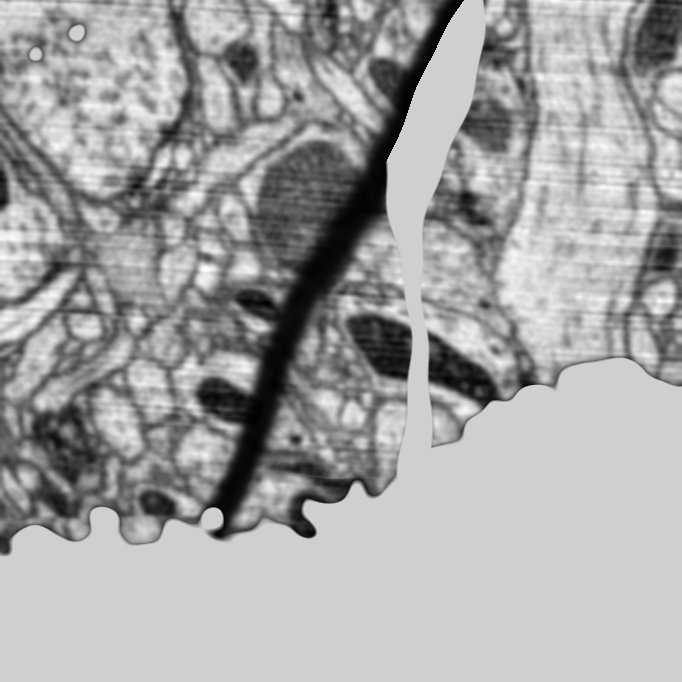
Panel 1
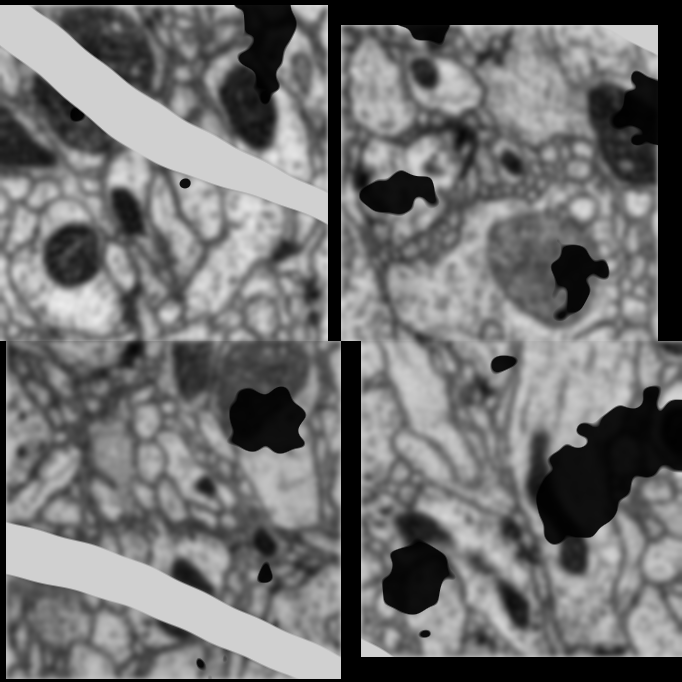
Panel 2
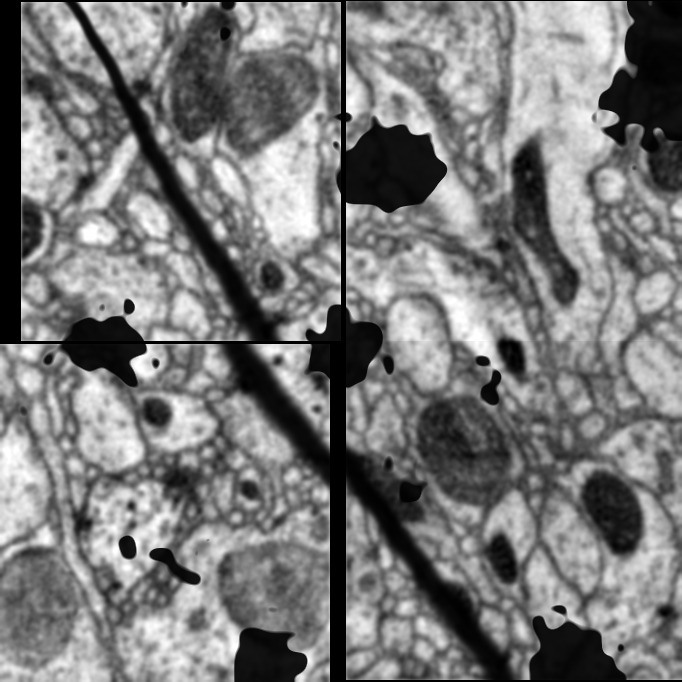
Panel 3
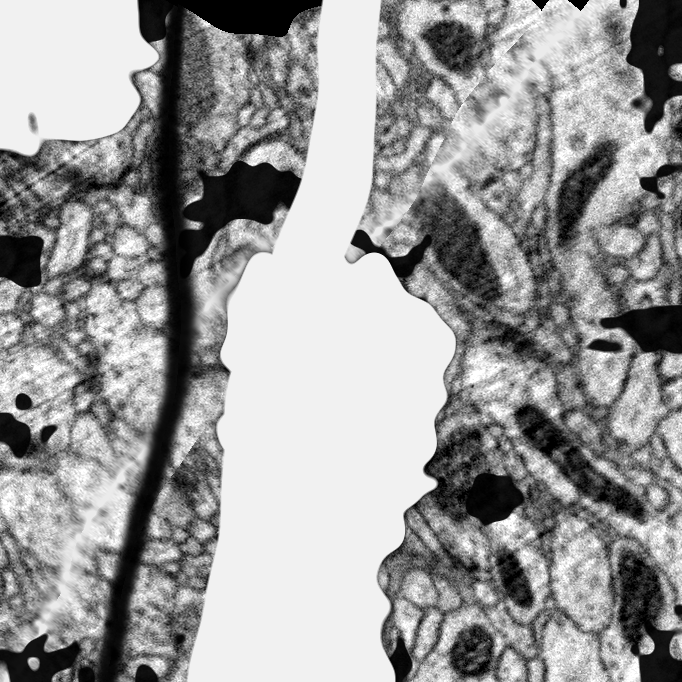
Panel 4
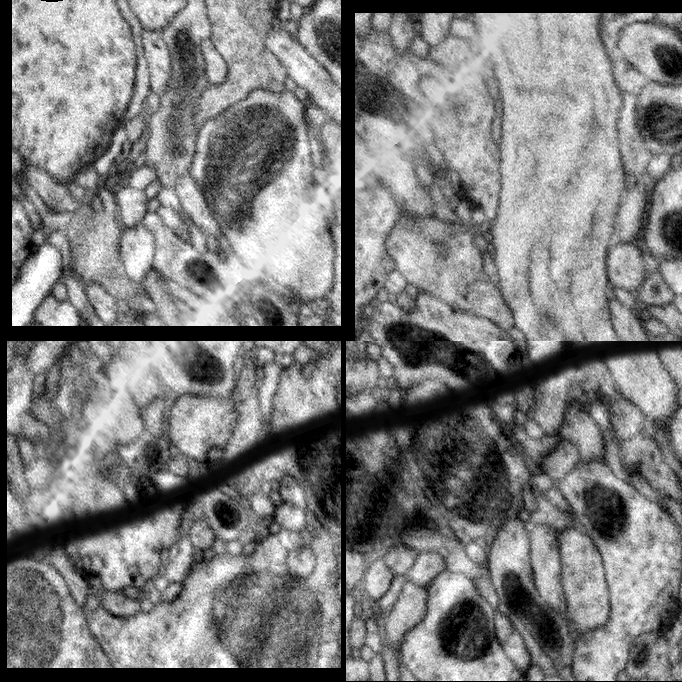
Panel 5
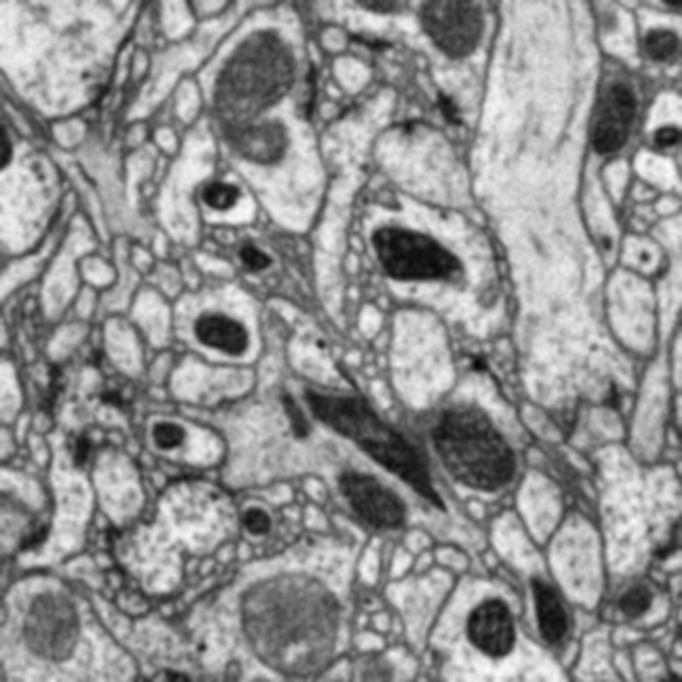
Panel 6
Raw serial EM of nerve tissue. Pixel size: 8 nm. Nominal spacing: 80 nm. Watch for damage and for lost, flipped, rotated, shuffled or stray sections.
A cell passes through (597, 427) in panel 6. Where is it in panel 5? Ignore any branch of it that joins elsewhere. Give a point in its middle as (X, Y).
(579, 428)

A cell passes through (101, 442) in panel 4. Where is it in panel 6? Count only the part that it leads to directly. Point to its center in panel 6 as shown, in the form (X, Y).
(152, 313)

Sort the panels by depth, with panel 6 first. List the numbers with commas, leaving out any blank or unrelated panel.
6, 1, 5, 2, 3, 4

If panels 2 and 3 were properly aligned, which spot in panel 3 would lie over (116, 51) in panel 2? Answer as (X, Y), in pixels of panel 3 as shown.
(477, 451)

